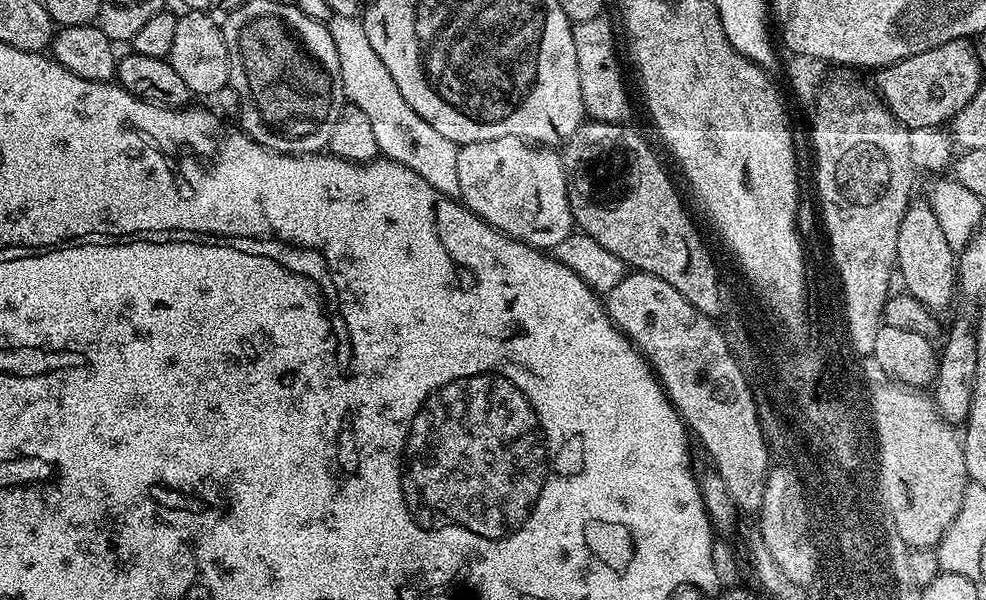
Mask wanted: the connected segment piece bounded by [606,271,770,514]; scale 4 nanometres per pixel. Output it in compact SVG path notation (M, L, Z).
M633 271L627 274L618 286L606 294L606 307L612 323L636 345L652 367L668 401L684 419L689 433L695 439L697 436L701 446L708 451L708 456L712 459L711 467L722 478L722 482L726 482L726 490L734 498L737 509L741 513L759 513L770 471L770 453L759 426L751 386L743 378L721 325L713 317L702 314L694 305L686 302L686 298L682 298L682 294L678 294L678 290L670 286L670 282L662 282L662 278L649 272Z

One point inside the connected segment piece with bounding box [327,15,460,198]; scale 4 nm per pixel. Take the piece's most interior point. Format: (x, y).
(402, 137)

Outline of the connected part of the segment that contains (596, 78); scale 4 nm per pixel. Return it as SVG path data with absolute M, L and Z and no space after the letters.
M605 17L577 22L572 27L572 38L578 63L579 86L583 106L589 119L608 123L623 123L632 114L632 102L627 98L622 72L614 44L614 32Z

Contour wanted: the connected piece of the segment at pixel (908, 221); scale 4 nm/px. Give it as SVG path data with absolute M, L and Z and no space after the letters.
M913 199L902 218L898 232L898 250L896 251L896 268L898 276L904 279L903 291L918 298L930 310L944 308L958 292L957 253L953 251L942 232L941 223L934 214L927 199Z

